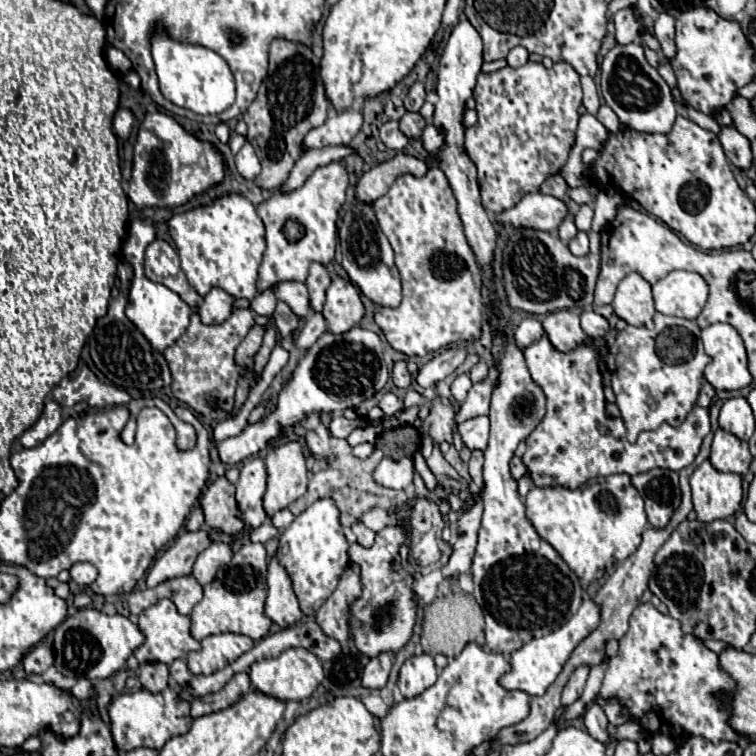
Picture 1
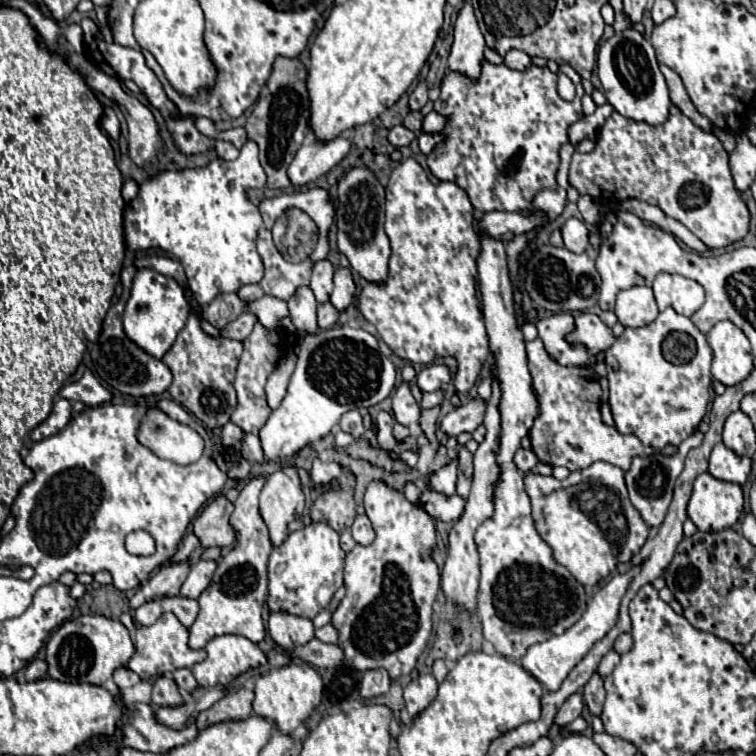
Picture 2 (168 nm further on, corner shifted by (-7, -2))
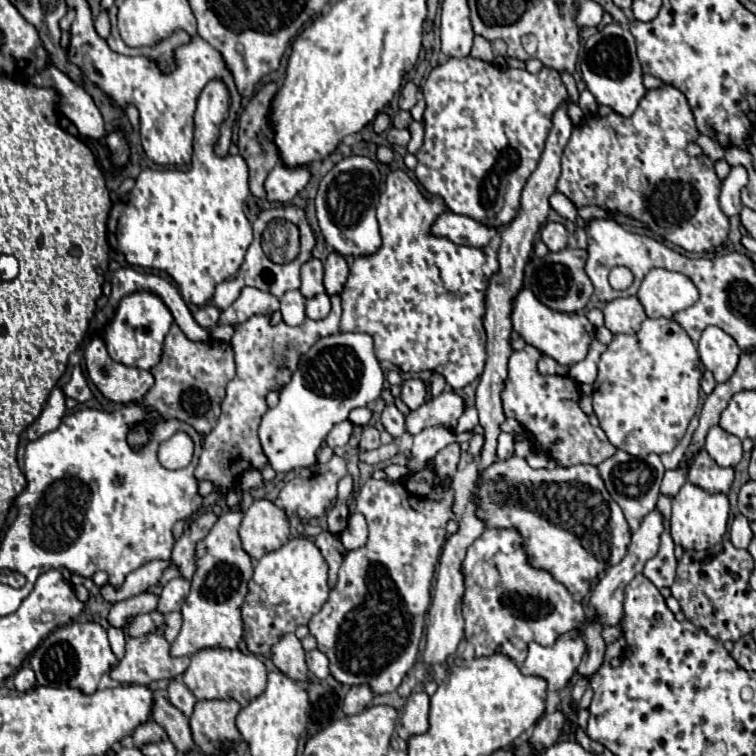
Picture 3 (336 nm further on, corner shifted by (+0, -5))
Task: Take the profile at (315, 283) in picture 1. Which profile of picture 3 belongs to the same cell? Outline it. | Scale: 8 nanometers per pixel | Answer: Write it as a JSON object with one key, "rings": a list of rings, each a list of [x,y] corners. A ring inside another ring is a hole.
{"rings":[[[310,259],[302,265],[302,287],[300,287],[300,293],[310,299],[314,295],[320,295],[324,293],[324,285],[322,285],[322,275],[324,275],[324,267],[322,267],[322,261],[318,259]]]}

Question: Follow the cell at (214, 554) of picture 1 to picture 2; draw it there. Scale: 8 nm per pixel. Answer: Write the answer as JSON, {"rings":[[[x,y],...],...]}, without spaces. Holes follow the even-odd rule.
{"rings":[[[201,560],[195,566],[191,566],[191,572],[189,572],[187,580],[183,582],[179,596],[183,596],[183,598],[199,598],[199,594],[209,586],[215,568],[217,568],[217,562],[213,562],[213,560],[207,560],[207,562]]]}

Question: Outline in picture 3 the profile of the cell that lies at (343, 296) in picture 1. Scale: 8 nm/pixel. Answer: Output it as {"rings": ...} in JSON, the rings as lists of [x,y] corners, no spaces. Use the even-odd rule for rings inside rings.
{"rings":[[[330,253],[324,263],[324,287],[328,295],[338,295],[348,279],[348,263],[342,255]]]}

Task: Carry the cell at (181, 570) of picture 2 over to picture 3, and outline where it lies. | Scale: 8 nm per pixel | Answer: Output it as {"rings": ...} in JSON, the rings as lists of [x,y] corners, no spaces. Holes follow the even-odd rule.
{"rings":[[[144,591],[140,595],[134,595],[130,599],[114,603],[112,609],[110,609],[108,621],[114,627],[126,627],[136,615],[146,613],[146,611],[154,611],[156,607],[158,607],[158,595]]]}

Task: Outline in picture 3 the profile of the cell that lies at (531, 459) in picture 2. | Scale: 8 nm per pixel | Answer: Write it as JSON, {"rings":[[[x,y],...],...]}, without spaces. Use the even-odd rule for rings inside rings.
{"rings":[[[502,433],[498,437],[498,459],[510,459],[514,455],[514,437],[510,433]]]}

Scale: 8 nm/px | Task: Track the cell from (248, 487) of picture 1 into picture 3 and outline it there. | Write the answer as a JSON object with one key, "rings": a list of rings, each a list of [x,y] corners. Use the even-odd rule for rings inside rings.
{"rings":[[[240,507],[228,509],[218,517],[208,537],[198,543],[198,571],[192,577],[192,589],[182,607],[182,629],[172,643],[170,655],[184,657],[204,647],[236,649],[242,641],[244,623],[240,609],[248,595],[248,581],[254,573],[252,557],[242,549],[238,535],[242,517],[244,513]]]}

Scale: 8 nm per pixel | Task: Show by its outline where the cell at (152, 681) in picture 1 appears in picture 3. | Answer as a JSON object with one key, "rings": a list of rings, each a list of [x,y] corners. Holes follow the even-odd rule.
{"rings":[[[162,695],[154,697],[152,719],[156,723],[162,723],[162,727],[166,727],[166,733],[168,733],[170,741],[174,743],[174,747],[178,749],[178,753],[186,753],[190,749],[196,749],[192,735],[190,735],[188,717],[182,715],[182,711],[178,711],[166,697],[162,697]]]}

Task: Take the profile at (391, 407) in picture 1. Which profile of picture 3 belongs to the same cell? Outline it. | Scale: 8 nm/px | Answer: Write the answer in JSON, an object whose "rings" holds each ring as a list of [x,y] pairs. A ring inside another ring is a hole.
{"rings":[[[366,425],[364,431],[362,431],[362,439],[360,439],[360,449],[376,449],[380,447],[380,433],[376,427],[372,425]]]}

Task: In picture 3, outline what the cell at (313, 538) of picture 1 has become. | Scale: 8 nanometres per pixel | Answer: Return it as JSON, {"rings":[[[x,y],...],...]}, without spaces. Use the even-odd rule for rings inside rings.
{"rings":[[[294,537],[286,545],[282,545],[276,551],[266,553],[254,567],[254,577],[248,583],[250,595],[246,597],[242,605],[242,619],[244,619],[244,635],[248,649],[254,655],[266,655],[270,657],[270,647],[290,631],[296,631],[300,625],[306,625],[314,613],[322,609],[322,605],[328,599],[328,563],[322,557],[320,549],[314,545],[308,537]]]}

